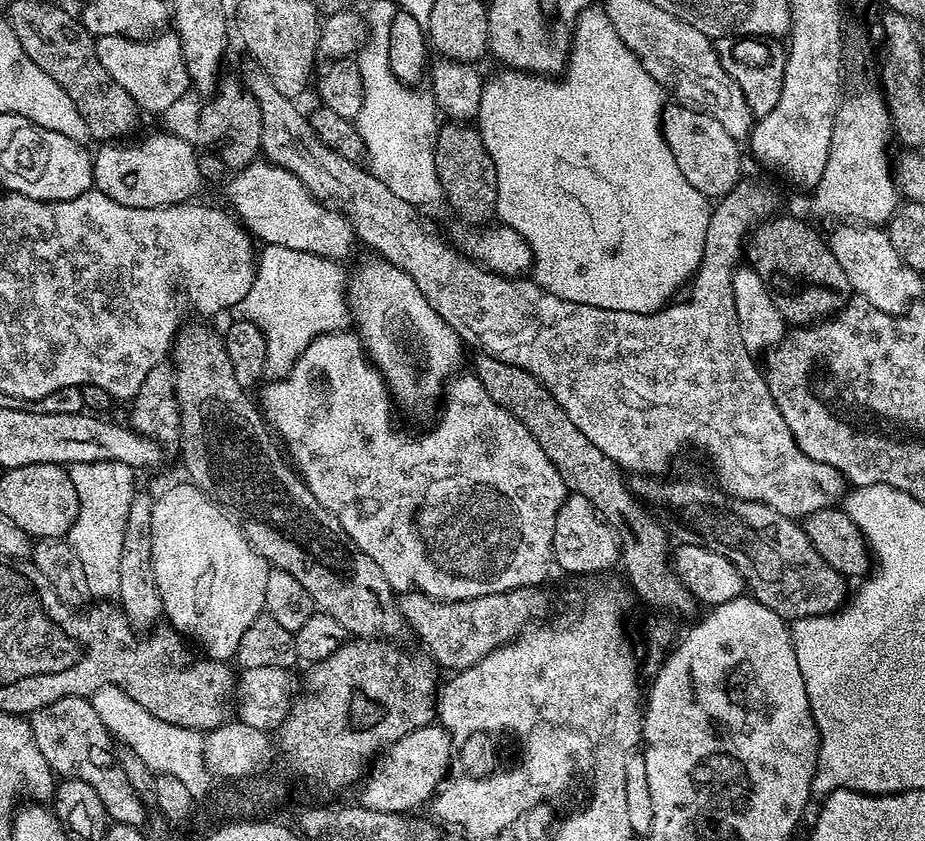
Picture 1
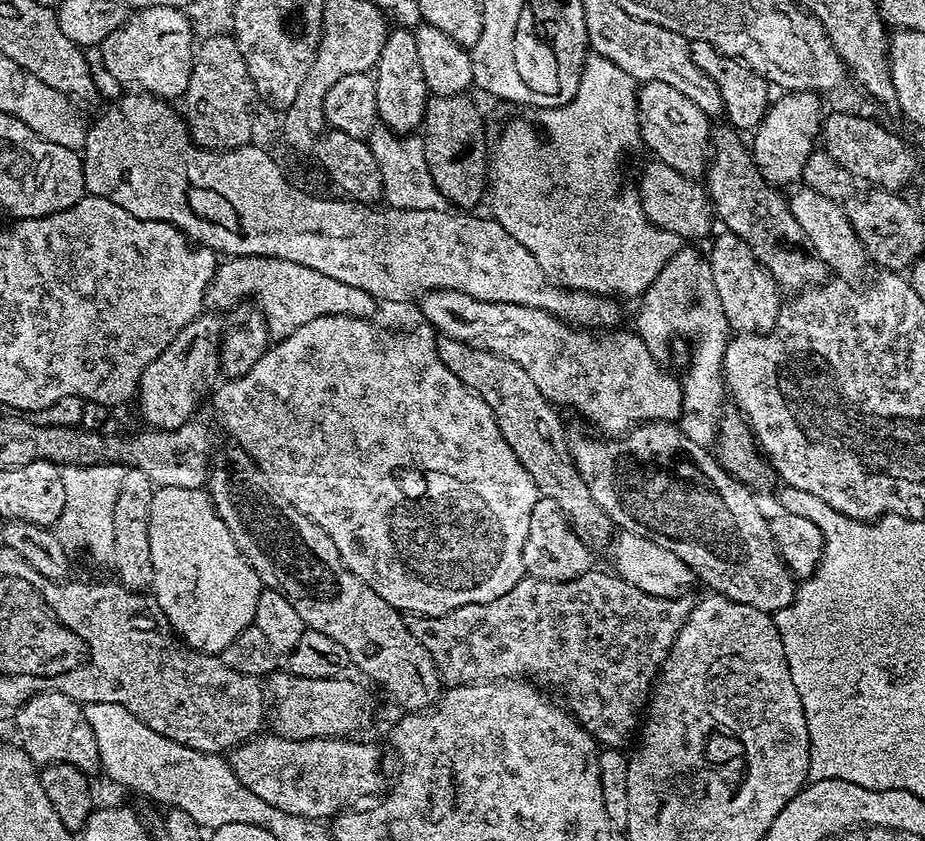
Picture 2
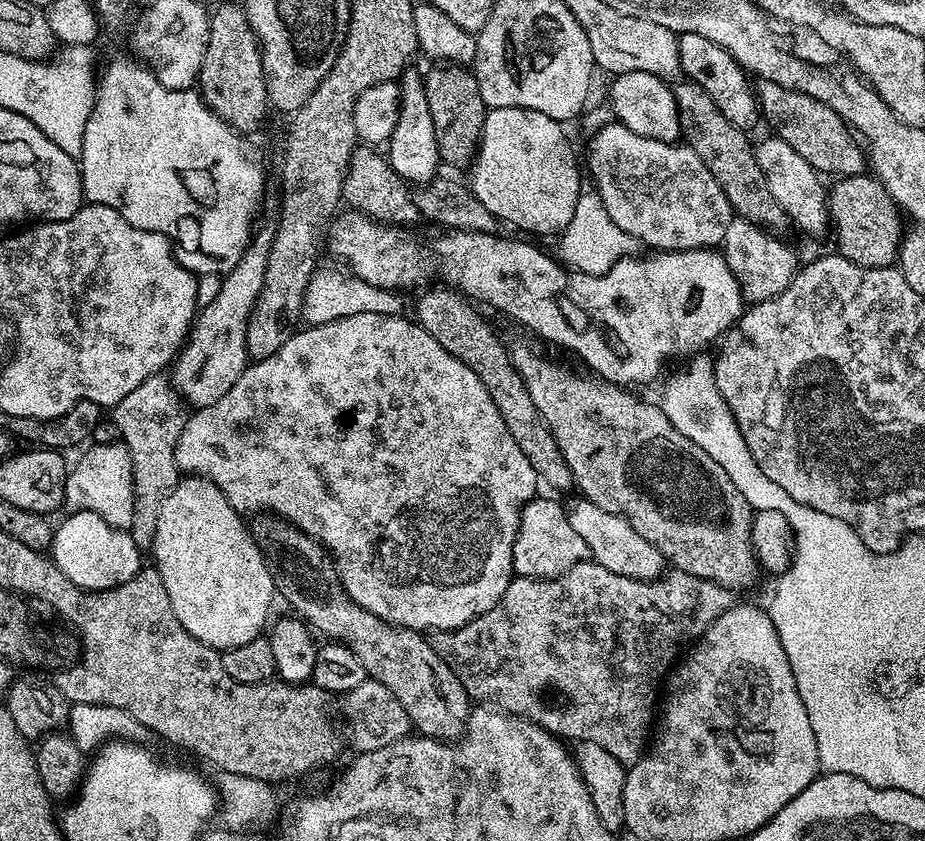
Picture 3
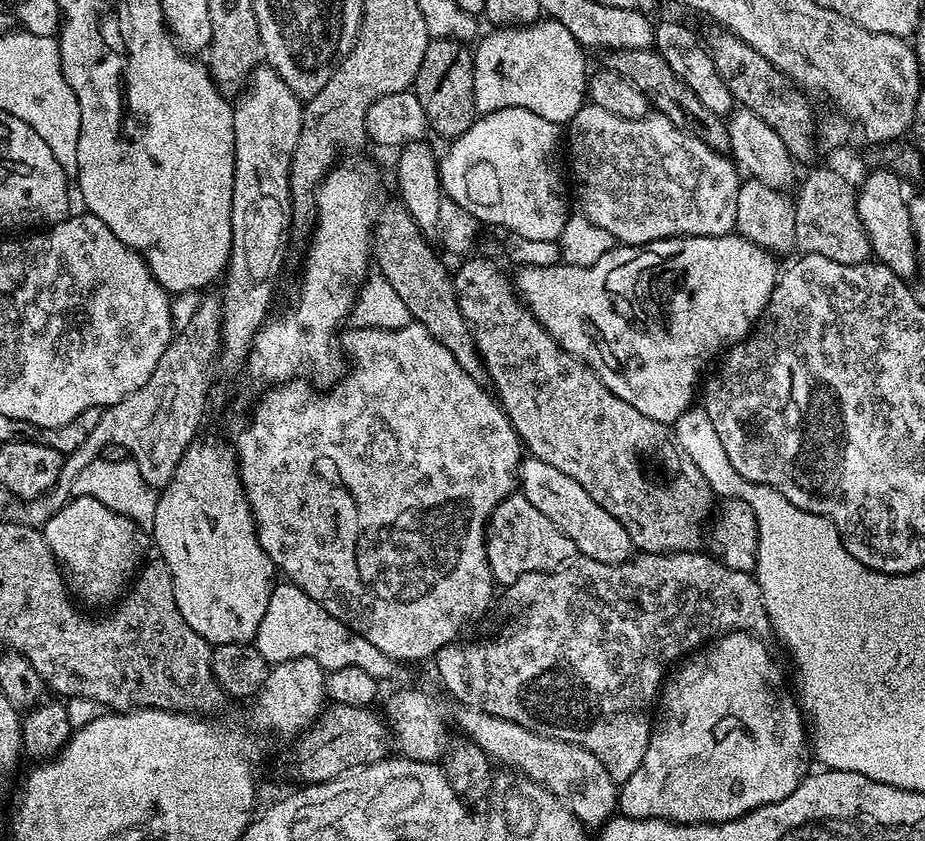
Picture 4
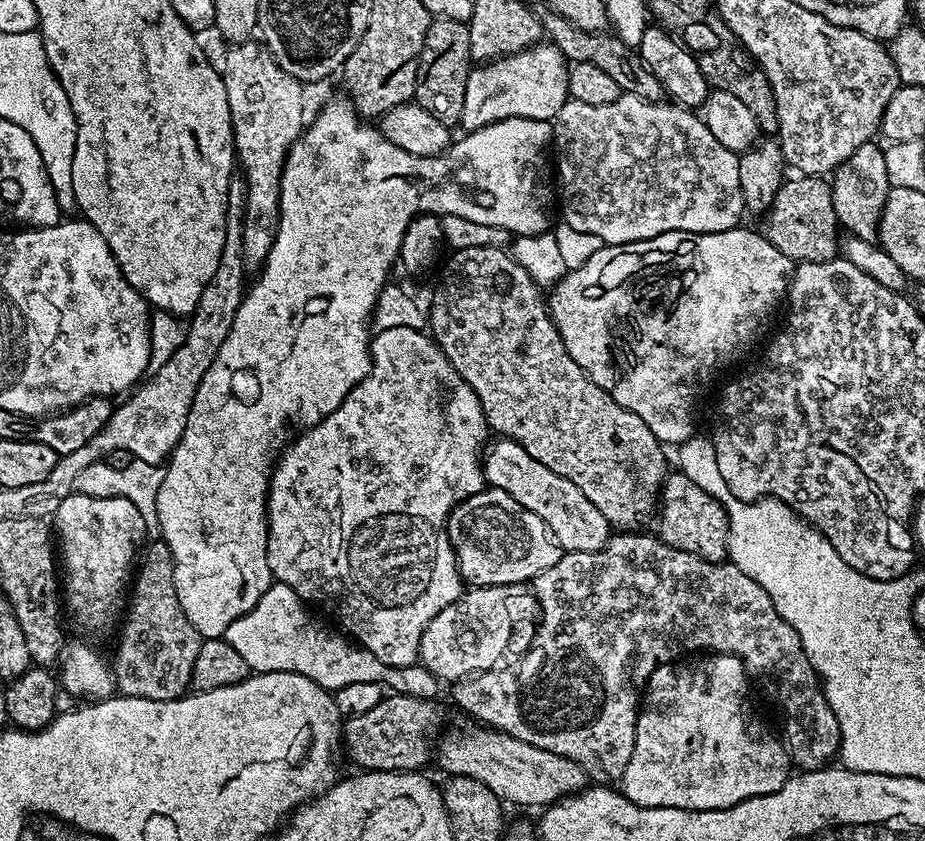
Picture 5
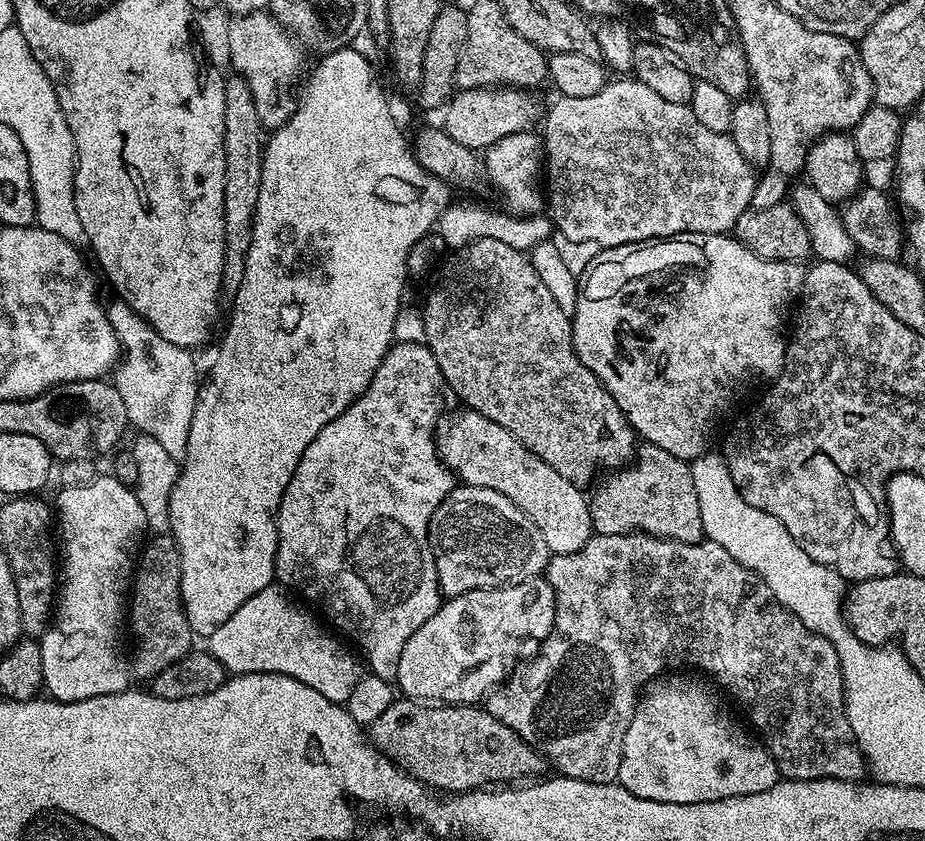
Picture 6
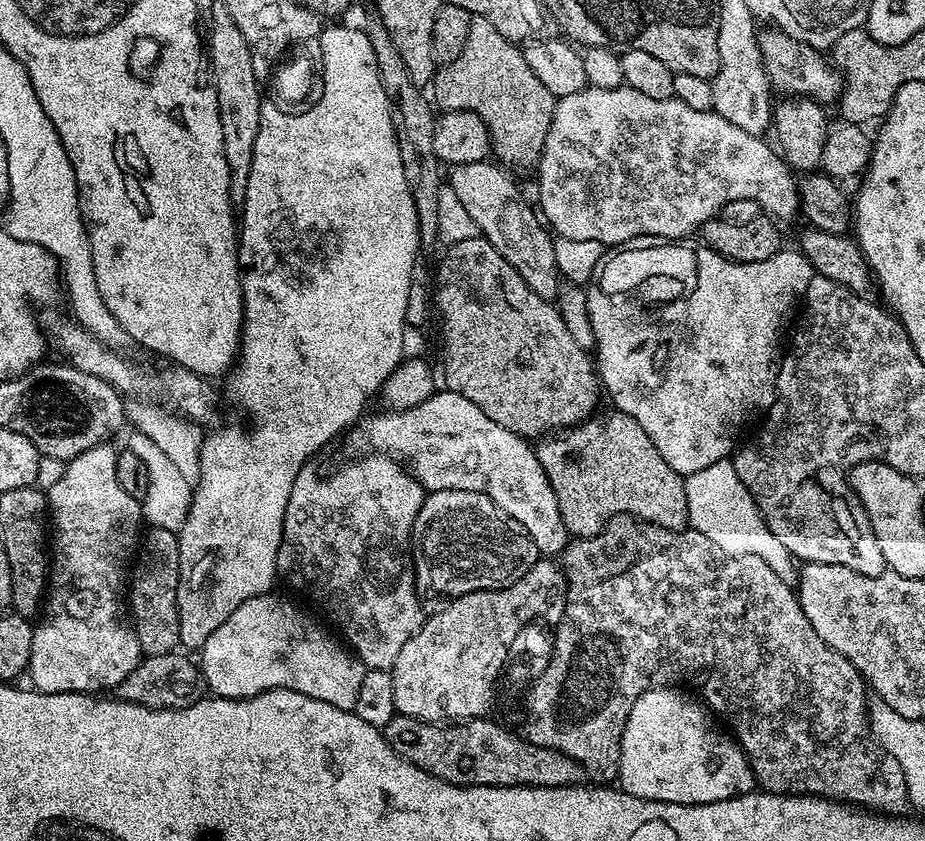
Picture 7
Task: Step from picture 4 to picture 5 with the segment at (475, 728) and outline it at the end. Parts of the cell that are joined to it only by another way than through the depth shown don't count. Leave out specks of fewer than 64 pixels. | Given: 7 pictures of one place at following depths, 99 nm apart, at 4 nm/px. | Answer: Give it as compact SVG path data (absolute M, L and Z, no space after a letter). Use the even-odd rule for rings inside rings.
M472 726L464 732L454 732L439 741L435 763L448 776L468 776L490 787L501 801L520 806L545 807L568 795L581 792L587 785L585 772L576 762L550 751L530 746L487 726Z

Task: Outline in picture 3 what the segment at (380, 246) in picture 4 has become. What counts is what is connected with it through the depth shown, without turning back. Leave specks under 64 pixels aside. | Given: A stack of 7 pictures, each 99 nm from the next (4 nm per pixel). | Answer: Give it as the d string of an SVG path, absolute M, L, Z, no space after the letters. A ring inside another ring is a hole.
M357 146L348 159L348 172L344 175L343 203L349 209L370 216L381 224L412 226L421 219L420 207L416 205L413 193L408 193L409 185L396 173L388 160L380 156L375 147ZM441 286L441 288L425 287L420 297L416 300L416 313L414 319L417 324L442 346L458 362L470 366L474 374L486 386L494 406L498 406L498 414L502 422L506 422L506 430L514 442L521 447L522 454L529 459L530 466L536 471L537 477L544 480L552 488L564 488L573 483L572 471L566 466L562 454L558 450L556 440L552 432L544 427L544 421L540 418L540 412L534 406L518 370L512 364L509 349L500 342L492 333L492 328L476 313L477 305L468 297L457 292L454 288Z

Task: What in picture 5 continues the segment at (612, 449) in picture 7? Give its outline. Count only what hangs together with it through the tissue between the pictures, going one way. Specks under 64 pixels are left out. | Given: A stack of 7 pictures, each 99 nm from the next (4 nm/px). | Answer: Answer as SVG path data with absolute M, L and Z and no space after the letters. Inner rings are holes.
M672 470L665 476L658 501L659 520L658 539L663 544L686 550L686 554L694 554L715 564L721 563L727 557L728 511L714 497L706 494L702 486L694 486L694 482L690 482L684 472Z

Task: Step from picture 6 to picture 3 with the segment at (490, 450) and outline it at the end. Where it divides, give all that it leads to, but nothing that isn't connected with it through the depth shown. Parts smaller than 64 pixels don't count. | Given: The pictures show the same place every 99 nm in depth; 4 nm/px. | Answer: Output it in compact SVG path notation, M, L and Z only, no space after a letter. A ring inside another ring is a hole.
M577 498L571 505L567 505L568 521L570 526L574 526L574 531L582 537L582 542L586 542L588 547L588 555L595 563L606 566L606 570L614 570L614 574L622 574L626 578L634 578L635 580L659 580L666 572L666 561L664 555L654 546L650 546L650 542L646 542L646 538L642 538L642 534L638 534L634 530L634 526L630 526L630 522L626 522L626 518L618 518L618 514L610 514L606 510L602 510L602 506L594 506L594 502Z

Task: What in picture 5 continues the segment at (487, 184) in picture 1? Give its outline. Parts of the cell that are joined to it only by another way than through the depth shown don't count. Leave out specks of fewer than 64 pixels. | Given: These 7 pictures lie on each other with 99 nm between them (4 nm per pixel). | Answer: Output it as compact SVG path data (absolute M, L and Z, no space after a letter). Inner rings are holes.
M450 18L433 19L432 25L426 30L426 42L420 55L415 103L434 114L438 122L449 126L459 125L462 118L462 102L466 102L466 82L473 67L468 25Z

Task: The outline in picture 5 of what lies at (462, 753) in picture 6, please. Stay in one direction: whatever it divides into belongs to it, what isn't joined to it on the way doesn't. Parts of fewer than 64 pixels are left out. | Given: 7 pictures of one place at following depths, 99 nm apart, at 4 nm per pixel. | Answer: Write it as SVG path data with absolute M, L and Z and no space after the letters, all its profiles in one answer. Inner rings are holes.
M399 694L385 695L366 714L347 717L342 724L342 744L348 748L348 756L357 764L357 769L370 772L419 772L425 766L427 760L434 756L434 741L436 736L436 723L443 718L444 712L439 708L436 700L419 700L413 696L401 696Z

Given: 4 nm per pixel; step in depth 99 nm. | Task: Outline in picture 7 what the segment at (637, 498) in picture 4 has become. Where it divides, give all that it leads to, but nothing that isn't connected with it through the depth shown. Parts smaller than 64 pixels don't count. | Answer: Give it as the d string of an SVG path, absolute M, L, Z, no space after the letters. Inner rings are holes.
M481 235L447 246L445 252L436 276L440 287L436 292L436 308L441 316L447 391L470 398L486 418L494 418L498 426L506 426L506 430L525 438L540 438L571 428L593 415L602 392L598 370L593 357L574 342L557 305L551 299L534 294L522 274Z

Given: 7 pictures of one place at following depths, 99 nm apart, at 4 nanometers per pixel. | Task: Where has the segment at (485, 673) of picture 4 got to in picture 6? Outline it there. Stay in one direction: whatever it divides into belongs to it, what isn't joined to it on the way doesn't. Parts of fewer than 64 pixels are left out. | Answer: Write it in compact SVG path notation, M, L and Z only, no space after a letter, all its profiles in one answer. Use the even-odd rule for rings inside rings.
M642 532L610 534L609 536L593 535L581 552L562 554L561 556L553 555L548 562L546 578L554 590L554 598L556 599L552 632L539 645L540 653L521 672L513 671L503 686L494 688L488 693L486 707L491 716L498 718L498 722L502 722L502 726L510 726L510 730L514 730L514 734L518 734L518 738L525 740L531 748L539 750L545 761L551 767L552 764L556 767L555 771L559 775L569 776L582 782L598 782L599 784L613 783L619 777L620 763L622 762L622 742L626 730L630 730L636 701L641 695L644 685L661 675L667 669L664 667L673 660L676 664L689 664L692 667L689 669L699 670L701 673L713 672L717 676L715 679L718 681L719 687L729 697L732 695L740 704L749 704L749 721L747 720L747 723L758 733L764 747L774 758L783 779L825 780L826 778L834 778L835 780L854 780L857 782L865 779L866 761L863 754L860 753L860 747L854 734L850 730L850 722L844 709L844 679L840 669L840 659L834 646L825 636L816 635L794 613L783 608L772 596L772 591L768 589L763 578L752 569L742 566L742 562L730 558L730 554L726 554L726 550L722 546L718 546L718 542L705 538L698 544L687 544L677 540L659 540L657 536L645 536Z

